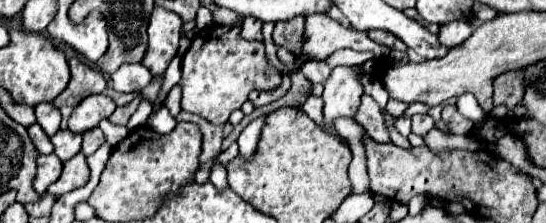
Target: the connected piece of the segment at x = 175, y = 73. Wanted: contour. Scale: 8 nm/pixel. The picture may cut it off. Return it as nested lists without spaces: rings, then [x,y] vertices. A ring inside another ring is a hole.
[[[177,55],[177,59],[173,59],[173,63],[167,67],[163,89],[161,89],[159,97],[153,101],[153,105],[155,105],[155,107],[157,107],[159,103],[163,103],[163,101],[165,101],[165,97],[167,97],[167,93],[169,93],[169,89],[171,89],[175,83],[179,83],[179,79],[181,79],[181,61],[183,61],[183,59]],[[167,75],[169,75],[169,77],[167,77]]]

